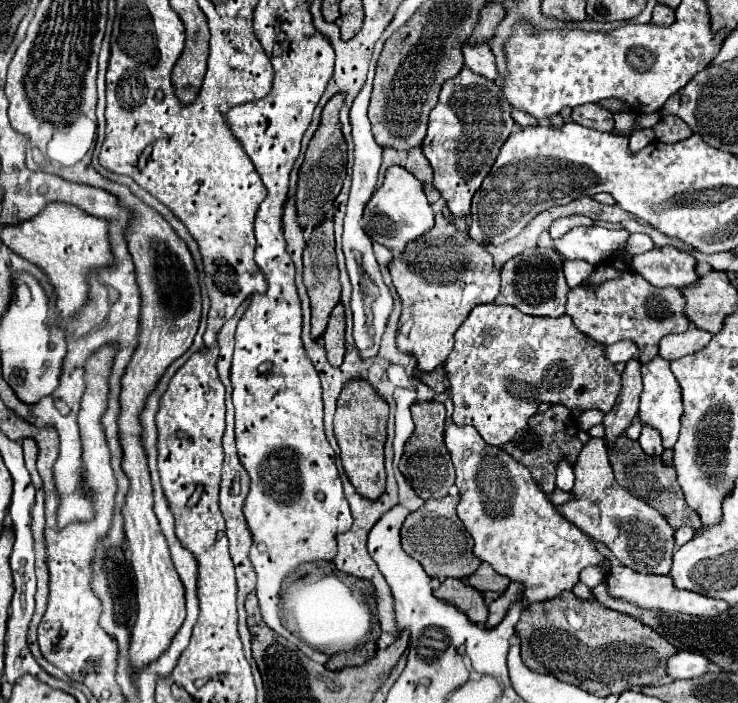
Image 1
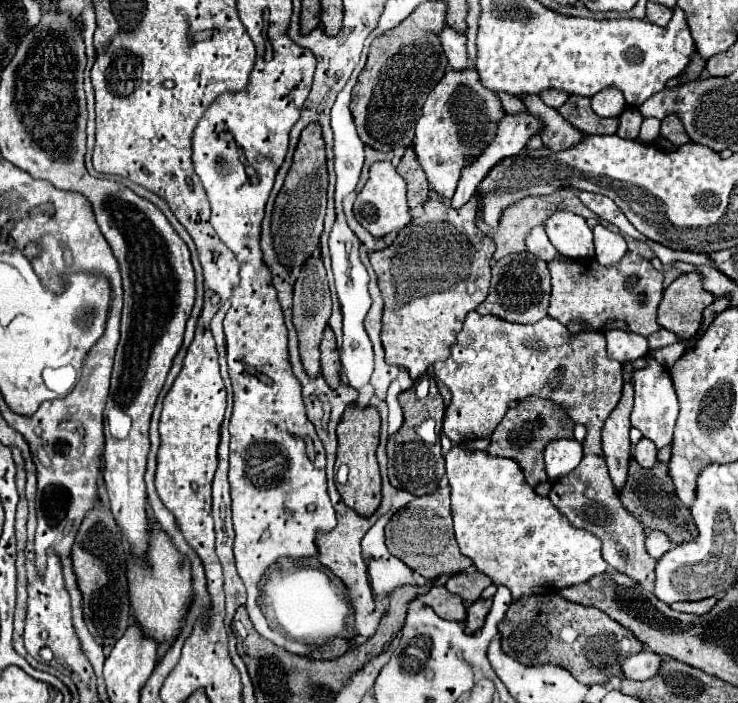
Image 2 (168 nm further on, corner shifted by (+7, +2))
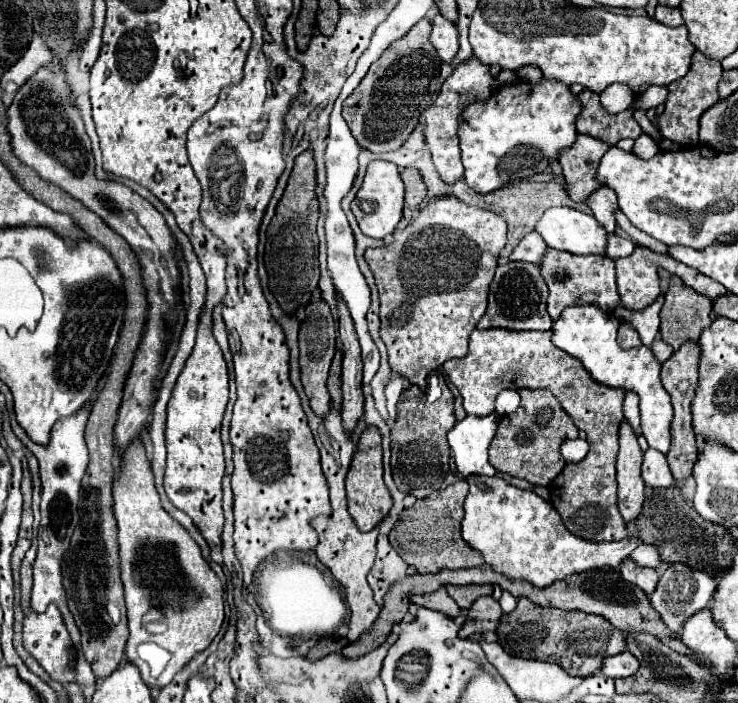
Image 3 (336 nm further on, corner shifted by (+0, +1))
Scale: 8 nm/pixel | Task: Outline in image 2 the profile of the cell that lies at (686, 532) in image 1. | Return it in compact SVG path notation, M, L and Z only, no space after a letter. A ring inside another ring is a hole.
M654 530L654 532L648 534L648 538L646 538L646 550L648 550L648 554L650 554L652 558L658 560L658 558L660 558L662 554L666 554L670 548L672 548L670 538L668 538L664 532Z

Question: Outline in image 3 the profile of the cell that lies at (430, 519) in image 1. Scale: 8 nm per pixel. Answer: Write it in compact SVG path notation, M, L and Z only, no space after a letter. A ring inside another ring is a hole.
M455 481L435 499L419 499L413 507L399 515L399 521L389 533L389 541L407 565L413 565L419 573L437 573L441 569L461 569L461 567L481 567L483 555L469 547L461 537L463 501L469 493L467 481Z

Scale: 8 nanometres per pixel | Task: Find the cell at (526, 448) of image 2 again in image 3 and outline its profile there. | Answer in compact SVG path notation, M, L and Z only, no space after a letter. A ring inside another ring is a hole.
M521 389L521 403L515 413L499 419L497 435L489 445L489 463L505 475L523 479L531 485L551 485L563 471L565 459L559 453L563 441L577 439L579 431L573 419L563 411L555 395L541 389Z

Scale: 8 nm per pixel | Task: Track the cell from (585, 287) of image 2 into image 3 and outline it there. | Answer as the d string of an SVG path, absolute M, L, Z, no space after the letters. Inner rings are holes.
M557 249L545 251L545 259L539 263L539 271L549 287L547 313L551 319L557 319L559 313L569 305L587 305L597 303L603 311L613 313L621 299L615 285L615 263L607 255L573 255Z

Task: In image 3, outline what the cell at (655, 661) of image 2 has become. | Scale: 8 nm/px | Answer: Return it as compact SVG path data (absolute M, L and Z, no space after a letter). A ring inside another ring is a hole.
M623 651L623 653L617 653L613 657L605 657L603 665L601 665L601 673L617 679L617 677L633 675L637 671L637 667L639 667L637 659L629 651Z

